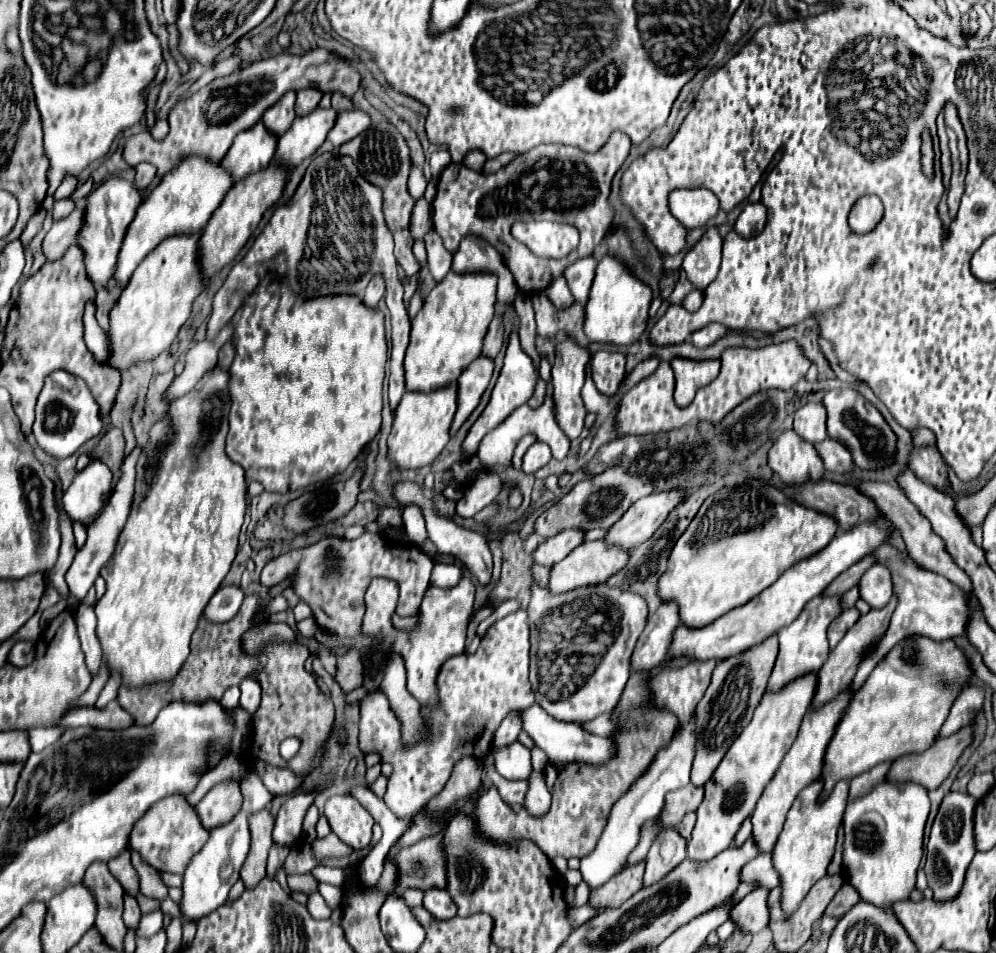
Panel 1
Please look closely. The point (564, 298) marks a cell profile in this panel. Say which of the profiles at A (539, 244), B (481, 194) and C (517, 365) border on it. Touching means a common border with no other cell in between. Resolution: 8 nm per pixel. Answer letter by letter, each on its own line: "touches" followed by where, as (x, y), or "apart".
A: apart
B: touches (552, 281)
C: apart

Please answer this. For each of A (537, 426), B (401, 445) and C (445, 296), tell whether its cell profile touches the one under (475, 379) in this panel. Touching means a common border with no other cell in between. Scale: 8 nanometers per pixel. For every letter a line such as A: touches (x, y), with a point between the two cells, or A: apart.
A: apart
B: touches (455, 410)
C: touches (467, 365)

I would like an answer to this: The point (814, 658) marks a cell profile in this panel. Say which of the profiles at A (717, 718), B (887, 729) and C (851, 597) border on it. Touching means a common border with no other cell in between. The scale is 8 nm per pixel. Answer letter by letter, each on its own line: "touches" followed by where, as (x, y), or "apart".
A: touches (774, 662)
B: apart
C: touches (840, 603)

